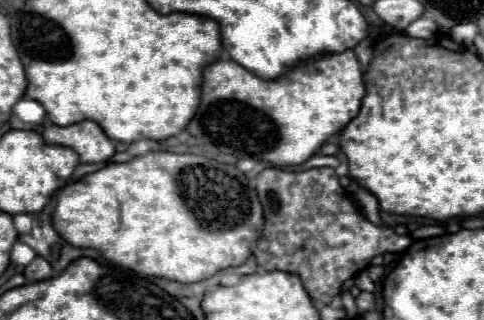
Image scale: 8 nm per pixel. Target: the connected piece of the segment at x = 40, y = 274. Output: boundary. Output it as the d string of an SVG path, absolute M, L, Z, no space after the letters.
M34 258L26 270L24 270L24 276L28 282L38 282L38 280L46 280L52 276L52 266L44 260L44 258Z

